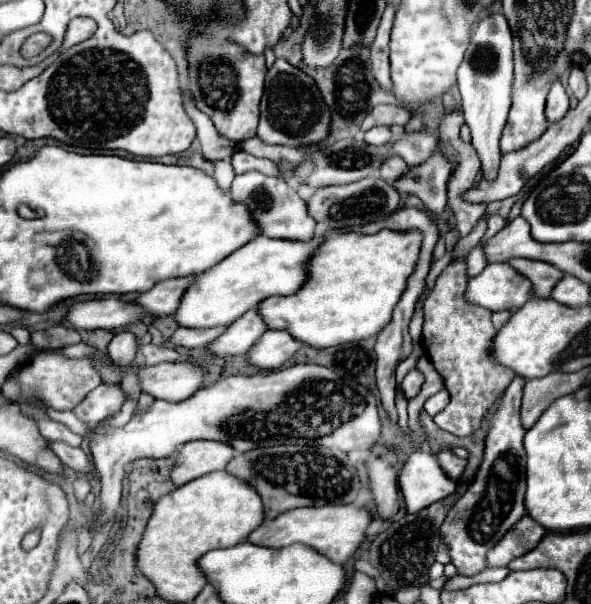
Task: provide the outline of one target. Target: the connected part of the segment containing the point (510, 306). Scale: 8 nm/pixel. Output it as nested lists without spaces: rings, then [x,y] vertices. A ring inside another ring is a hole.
[[[488,264],[478,276],[468,280],[466,300],[486,306],[492,312],[516,312],[532,298],[532,284],[510,264]]]

